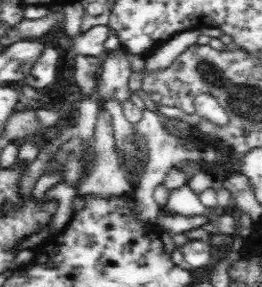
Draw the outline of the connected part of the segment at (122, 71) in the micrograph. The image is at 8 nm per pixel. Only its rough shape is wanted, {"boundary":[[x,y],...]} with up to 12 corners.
{"boundary":[[128,52],[102,56],[97,98],[120,103],[133,93]]}

